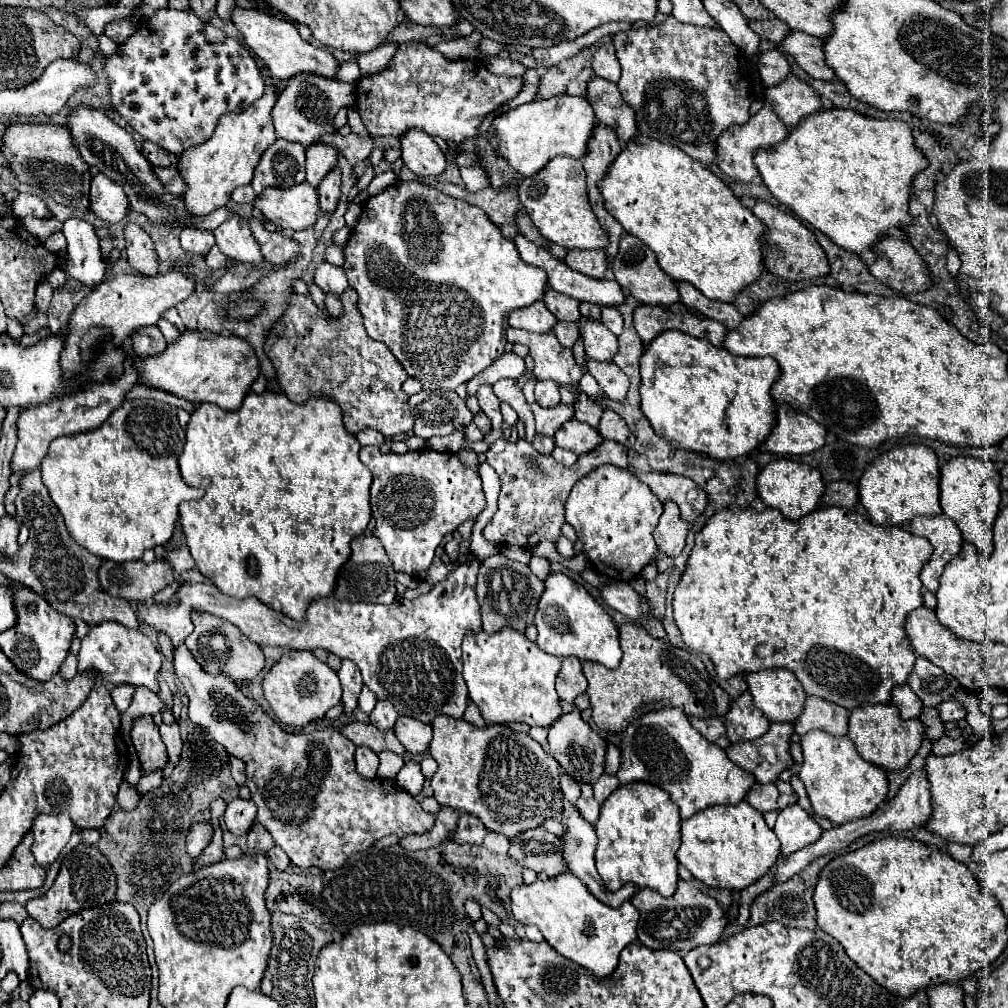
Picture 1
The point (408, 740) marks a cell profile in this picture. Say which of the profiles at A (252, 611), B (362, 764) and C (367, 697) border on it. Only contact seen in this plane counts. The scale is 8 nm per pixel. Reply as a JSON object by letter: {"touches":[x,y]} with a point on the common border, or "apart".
{"A":{"touches":[415,719]},"B":"apart","C":"apart"}

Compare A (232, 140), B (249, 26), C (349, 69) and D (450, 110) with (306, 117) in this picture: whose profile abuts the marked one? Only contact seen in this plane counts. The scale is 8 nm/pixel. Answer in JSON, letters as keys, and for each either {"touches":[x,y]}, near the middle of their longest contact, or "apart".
{"A":{"touches":[271,116]},"B":{"touches":[313,73]},"C":{"touches":[344,82]},"D":{"touches":[355,94]}}

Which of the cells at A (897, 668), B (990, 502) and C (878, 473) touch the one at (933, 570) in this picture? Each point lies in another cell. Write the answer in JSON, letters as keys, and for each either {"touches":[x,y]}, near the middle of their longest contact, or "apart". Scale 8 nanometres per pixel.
{"A":{"touches":[929,558]},"B":{"touches":[955,524]},"C":{"touches":[924,515]}}

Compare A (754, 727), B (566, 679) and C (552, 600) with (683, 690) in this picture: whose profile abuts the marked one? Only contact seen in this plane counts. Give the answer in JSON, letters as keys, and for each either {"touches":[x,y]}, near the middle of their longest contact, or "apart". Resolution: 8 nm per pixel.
{"A":{"touches":[728,707]},"B":{"touches":[585,676]},"C":{"touches":[621,656]}}

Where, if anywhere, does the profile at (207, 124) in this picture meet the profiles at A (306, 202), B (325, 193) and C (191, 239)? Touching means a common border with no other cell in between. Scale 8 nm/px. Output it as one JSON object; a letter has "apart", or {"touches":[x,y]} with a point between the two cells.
{"A":"apart","B":"apart","C":"apart"}

